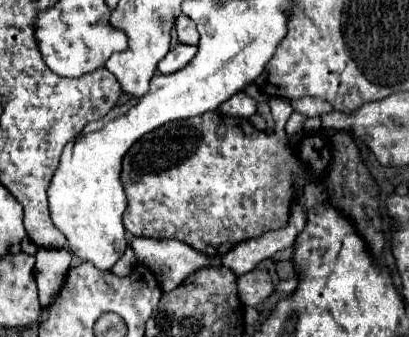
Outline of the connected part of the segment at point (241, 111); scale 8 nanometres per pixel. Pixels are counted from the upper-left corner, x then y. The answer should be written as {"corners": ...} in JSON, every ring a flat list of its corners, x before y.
{"corners":[[237,93,229,101,221,105,223,115,233,115,233,117,251,117,257,113,257,103,251,99,247,93]]}

